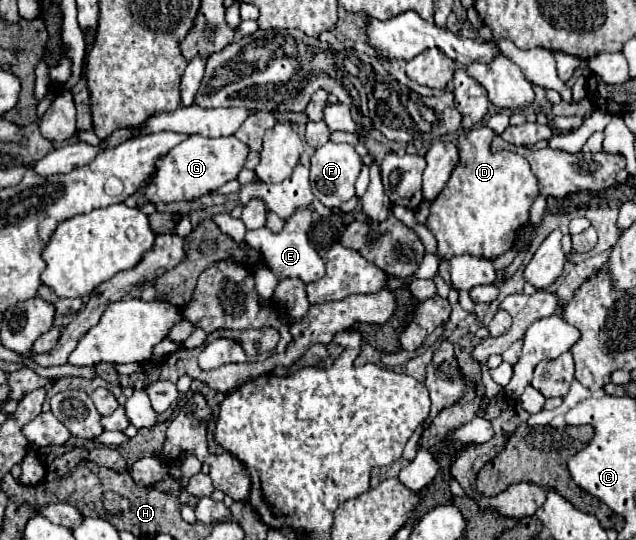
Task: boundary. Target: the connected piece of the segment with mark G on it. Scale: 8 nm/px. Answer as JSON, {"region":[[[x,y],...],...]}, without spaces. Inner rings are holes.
{"region":[[[193,134],[189,136],[185,142],[181,142],[179,146],[175,146],[165,158],[161,158],[157,162],[157,170],[155,176],[151,180],[151,184],[129,196],[125,200],[127,206],[139,206],[145,202],[175,202],[175,200],[191,200],[191,198],[199,198],[219,186],[223,186],[229,180],[235,180],[237,174],[241,172],[241,168],[245,166],[245,158],[249,154],[249,146],[243,144],[241,140],[237,140],[235,136],[227,136],[227,138],[207,138],[207,136],[199,136]]]}

